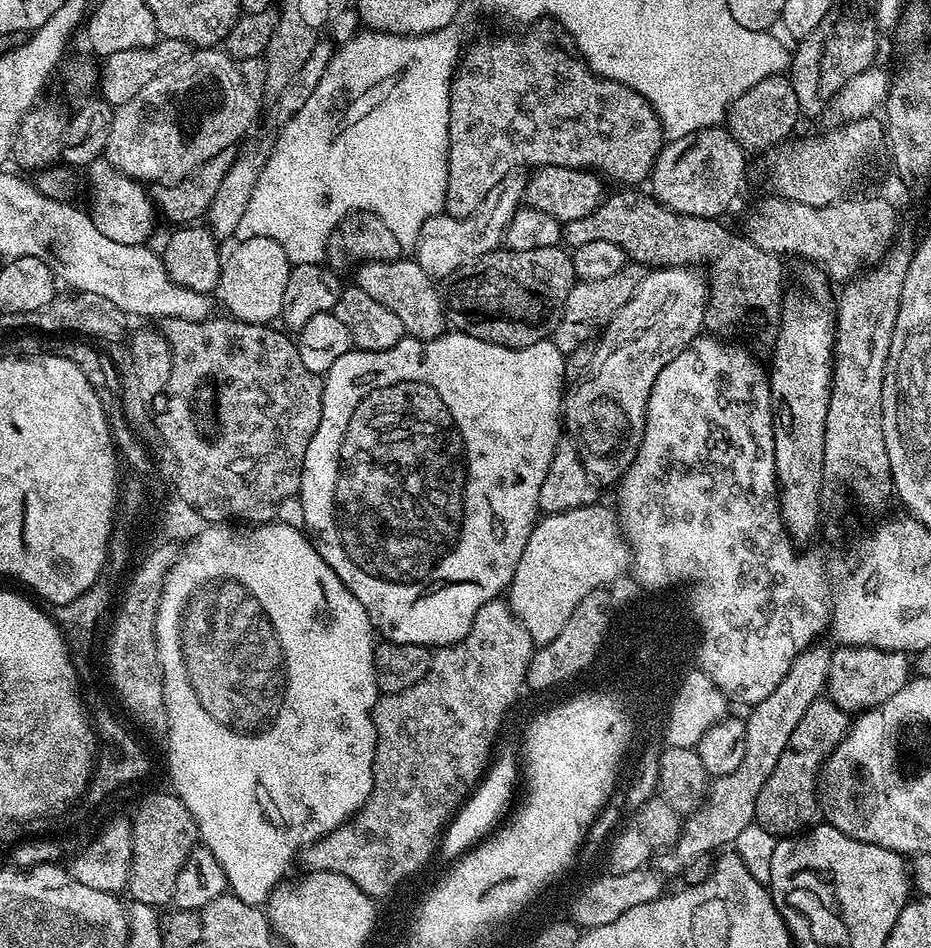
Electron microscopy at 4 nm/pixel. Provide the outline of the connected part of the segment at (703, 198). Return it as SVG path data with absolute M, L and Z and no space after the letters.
M724 126L700 128L694 134L686 134L677 140L668 140L652 167L651 195L678 214L723 217L723 212L731 206L732 199L740 192L740 183L744 180L744 159L746 159L744 149Z

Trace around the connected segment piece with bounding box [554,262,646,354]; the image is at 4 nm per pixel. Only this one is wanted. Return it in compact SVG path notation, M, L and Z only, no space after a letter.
M629 262L622 270L618 270L618 274L614 274L614 278L602 278L598 282L577 282L566 298L564 313L554 333L554 342L558 350L567 354L578 350L578 346L595 341L618 314L618 310L622 310L622 306L630 302L630 298L644 281L645 275L646 268L643 264Z

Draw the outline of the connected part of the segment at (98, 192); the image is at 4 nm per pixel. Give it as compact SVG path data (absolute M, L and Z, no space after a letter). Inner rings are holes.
M107 155L99 156L86 169L88 182L90 184L91 206L88 206L88 213L91 222L106 238L113 239L114 242L125 243L126 245L140 245L147 241L147 237L153 232L158 220L158 212L151 195L146 194L145 188L139 181L132 180L129 176L123 175L108 160Z

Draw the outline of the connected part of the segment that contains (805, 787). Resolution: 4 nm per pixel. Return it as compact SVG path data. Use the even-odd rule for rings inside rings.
M821 698L809 706L806 714L802 714L801 720L798 721L798 726L794 726L794 734L790 734L790 742L786 742L786 750L782 750L782 758L778 758L778 766L774 766L770 778L766 778L766 786L762 786L762 791L758 793L755 823L760 824L763 830L768 830L777 838L783 838L799 834L821 819L822 813L818 795L820 769L823 768L829 752L835 748L838 742L842 742L849 727L849 713L842 711L833 700Z

